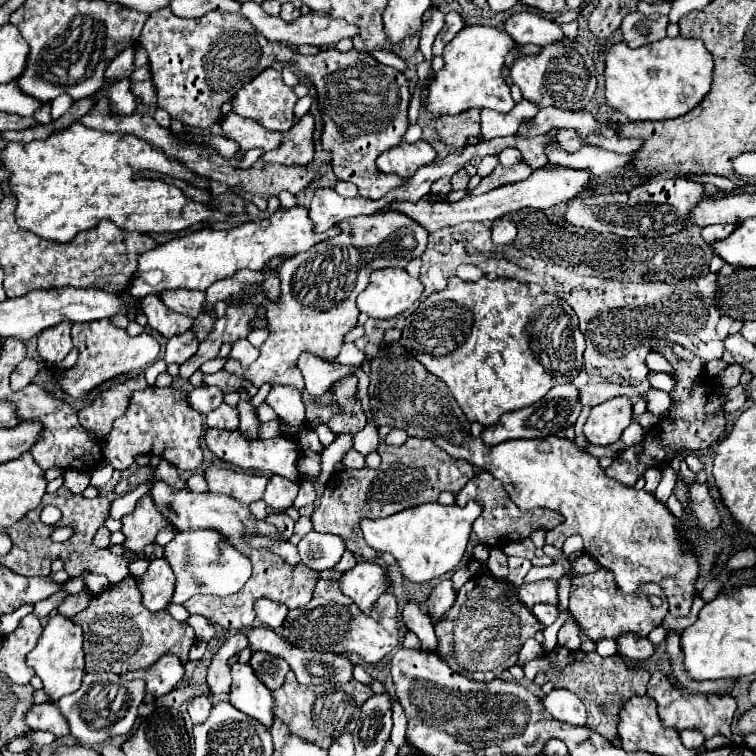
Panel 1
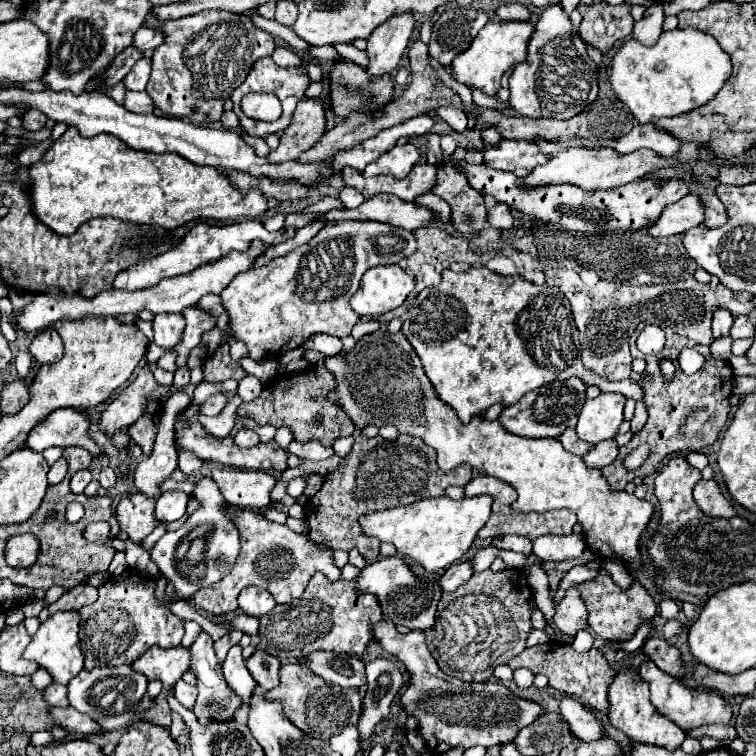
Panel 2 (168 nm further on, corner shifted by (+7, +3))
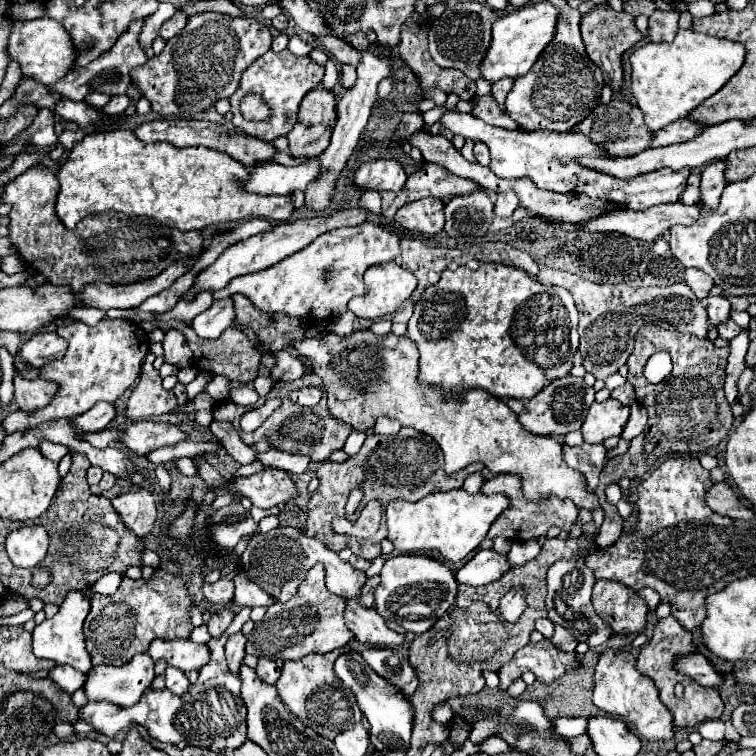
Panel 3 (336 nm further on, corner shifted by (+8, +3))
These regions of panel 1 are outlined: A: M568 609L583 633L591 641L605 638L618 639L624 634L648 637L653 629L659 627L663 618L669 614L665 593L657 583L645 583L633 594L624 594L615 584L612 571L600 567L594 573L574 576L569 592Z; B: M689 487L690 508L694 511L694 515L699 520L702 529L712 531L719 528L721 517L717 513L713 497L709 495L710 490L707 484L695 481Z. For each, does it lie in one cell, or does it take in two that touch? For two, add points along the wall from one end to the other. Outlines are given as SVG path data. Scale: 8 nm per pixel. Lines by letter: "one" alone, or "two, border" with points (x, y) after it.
A: one
B: one

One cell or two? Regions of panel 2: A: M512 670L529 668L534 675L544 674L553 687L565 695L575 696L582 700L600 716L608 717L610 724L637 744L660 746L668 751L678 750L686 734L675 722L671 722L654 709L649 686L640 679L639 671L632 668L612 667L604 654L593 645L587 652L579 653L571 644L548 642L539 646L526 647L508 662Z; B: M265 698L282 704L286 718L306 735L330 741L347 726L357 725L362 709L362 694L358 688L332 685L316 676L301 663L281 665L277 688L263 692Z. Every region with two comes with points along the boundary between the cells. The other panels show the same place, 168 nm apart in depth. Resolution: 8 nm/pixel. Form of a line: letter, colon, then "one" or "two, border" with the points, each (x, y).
A: two, border (617, 670), (616, 675), (607, 687), (606, 694), (609, 705), (607, 715)
B: one

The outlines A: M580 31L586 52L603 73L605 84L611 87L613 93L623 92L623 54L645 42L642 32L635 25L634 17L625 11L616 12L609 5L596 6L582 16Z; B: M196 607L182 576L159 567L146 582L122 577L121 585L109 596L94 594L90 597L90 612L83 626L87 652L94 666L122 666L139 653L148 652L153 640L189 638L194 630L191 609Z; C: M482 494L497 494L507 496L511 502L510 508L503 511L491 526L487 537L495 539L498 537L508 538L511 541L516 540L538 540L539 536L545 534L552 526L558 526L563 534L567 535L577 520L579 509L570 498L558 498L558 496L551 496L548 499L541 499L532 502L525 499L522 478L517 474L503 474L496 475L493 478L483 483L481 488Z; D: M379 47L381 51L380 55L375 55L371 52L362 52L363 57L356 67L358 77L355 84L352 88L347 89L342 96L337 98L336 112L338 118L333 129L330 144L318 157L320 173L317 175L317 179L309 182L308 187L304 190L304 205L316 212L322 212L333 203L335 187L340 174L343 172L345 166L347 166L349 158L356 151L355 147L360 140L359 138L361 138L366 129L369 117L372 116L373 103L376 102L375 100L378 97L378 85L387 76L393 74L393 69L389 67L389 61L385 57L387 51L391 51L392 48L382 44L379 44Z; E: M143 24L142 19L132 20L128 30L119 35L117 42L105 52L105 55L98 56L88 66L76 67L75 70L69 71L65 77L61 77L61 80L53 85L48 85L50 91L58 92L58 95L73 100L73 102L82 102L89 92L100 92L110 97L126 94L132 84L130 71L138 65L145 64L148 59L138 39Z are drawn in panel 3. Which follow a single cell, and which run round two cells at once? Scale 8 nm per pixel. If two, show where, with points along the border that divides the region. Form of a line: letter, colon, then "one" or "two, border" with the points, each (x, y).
A: one
B: one
C: one
D: one
E: one

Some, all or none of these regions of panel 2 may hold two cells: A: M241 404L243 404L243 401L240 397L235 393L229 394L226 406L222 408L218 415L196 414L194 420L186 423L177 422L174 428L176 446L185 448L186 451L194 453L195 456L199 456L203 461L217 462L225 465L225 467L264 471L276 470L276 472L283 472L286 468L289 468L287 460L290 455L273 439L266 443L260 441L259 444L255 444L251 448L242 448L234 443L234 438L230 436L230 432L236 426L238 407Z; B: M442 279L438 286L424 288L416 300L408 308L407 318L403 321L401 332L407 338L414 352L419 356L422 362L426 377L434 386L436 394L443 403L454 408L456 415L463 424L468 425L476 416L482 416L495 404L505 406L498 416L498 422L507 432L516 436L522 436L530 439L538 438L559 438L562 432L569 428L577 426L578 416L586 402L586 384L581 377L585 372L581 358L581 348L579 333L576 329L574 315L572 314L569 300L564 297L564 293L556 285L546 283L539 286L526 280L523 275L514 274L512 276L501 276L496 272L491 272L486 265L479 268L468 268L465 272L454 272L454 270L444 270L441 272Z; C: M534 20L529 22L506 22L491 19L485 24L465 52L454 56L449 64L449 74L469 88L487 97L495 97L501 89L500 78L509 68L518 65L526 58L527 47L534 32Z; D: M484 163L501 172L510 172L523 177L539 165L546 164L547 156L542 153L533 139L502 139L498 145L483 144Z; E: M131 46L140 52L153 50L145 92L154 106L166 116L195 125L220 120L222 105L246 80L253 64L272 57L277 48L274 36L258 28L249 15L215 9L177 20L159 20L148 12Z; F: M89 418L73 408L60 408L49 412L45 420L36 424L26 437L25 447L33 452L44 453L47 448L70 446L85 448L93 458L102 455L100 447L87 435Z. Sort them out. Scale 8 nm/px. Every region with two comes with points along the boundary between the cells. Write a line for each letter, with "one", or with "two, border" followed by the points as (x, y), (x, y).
A: two, border (195, 420), (216, 436), (229, 436)
B: two, border (580, 377), (556, 379), (536, 387), (506, 407)
C: one
D: one
E: two, border (143, 26), (155, 28), (162, 35), (161, 42), (153, 50)
F: one

